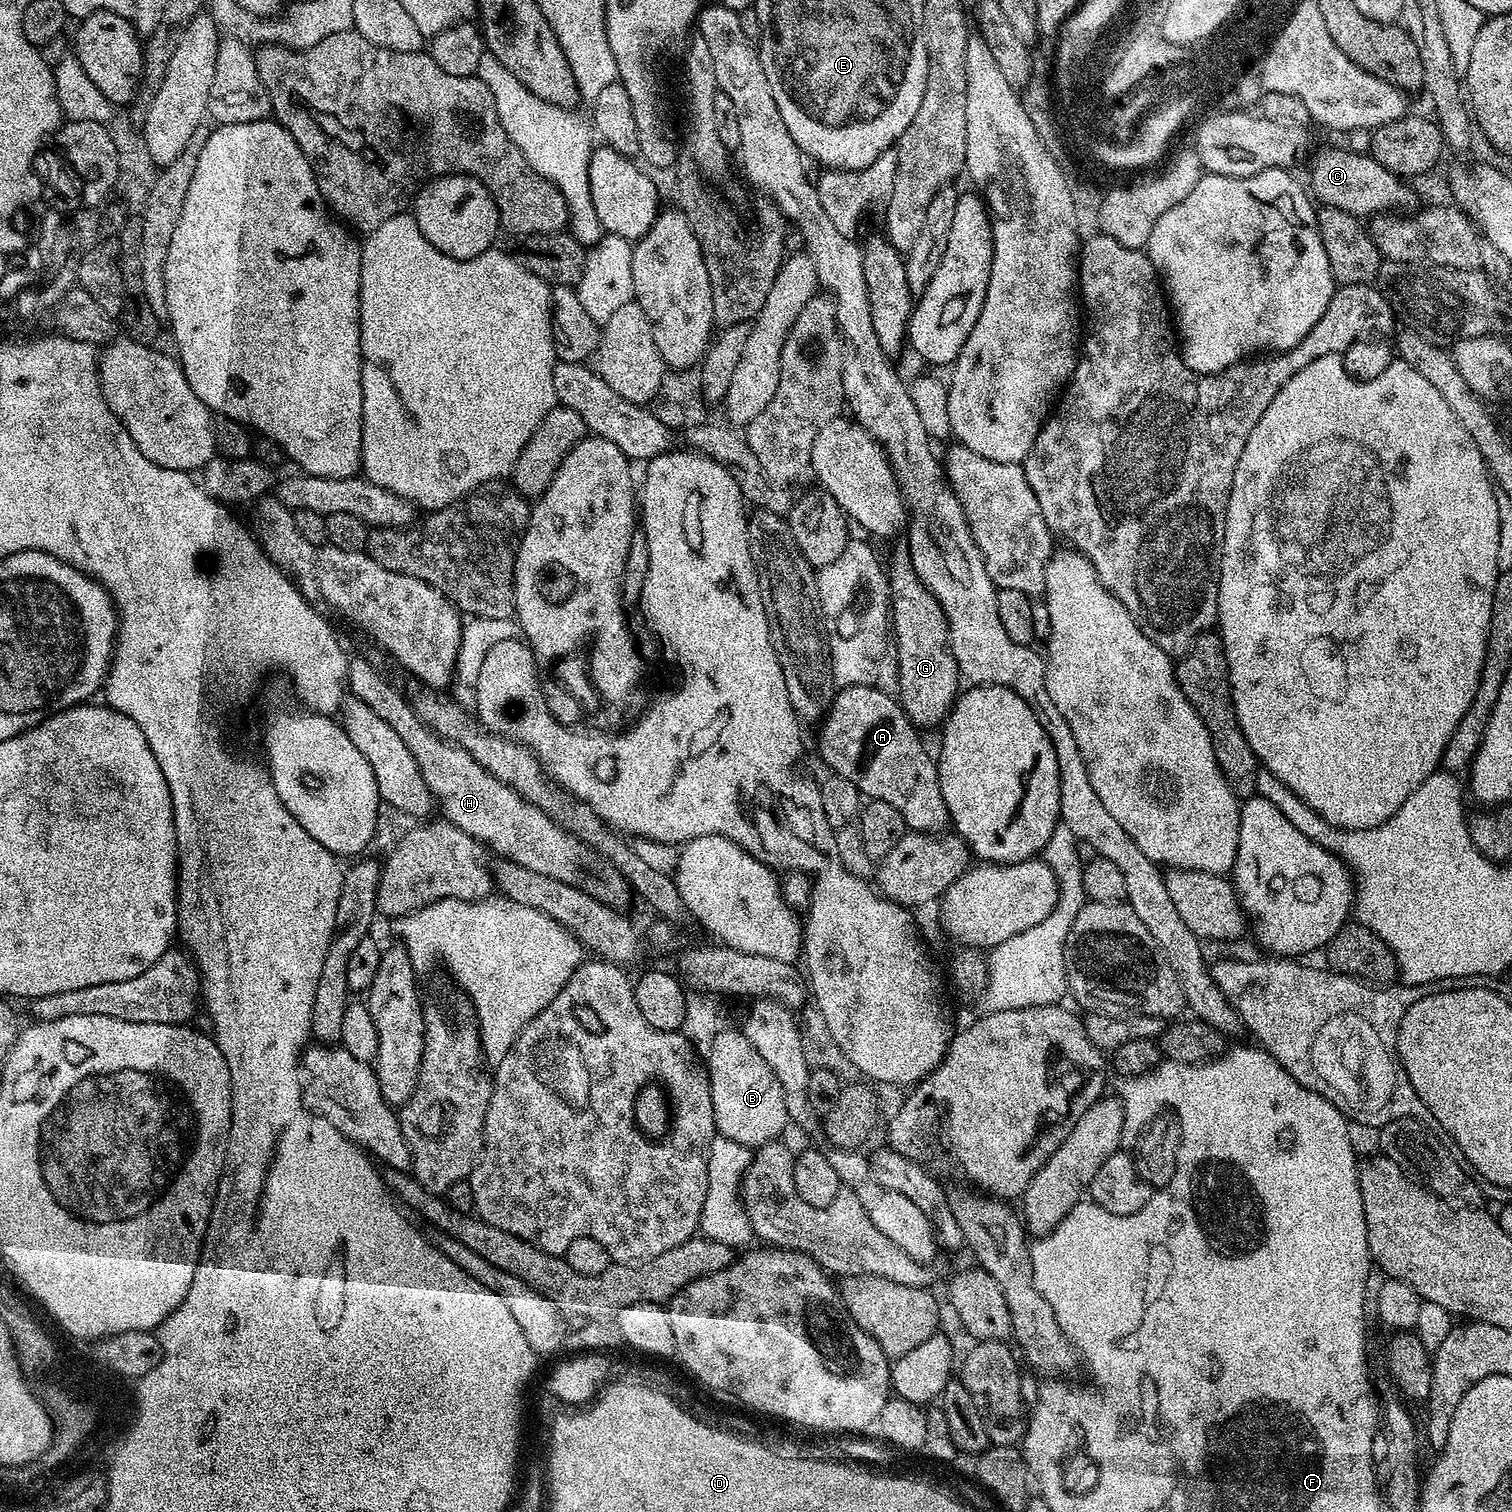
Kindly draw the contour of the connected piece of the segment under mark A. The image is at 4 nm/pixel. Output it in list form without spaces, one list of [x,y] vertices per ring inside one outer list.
[[[870,684],[841,687],[833,695],[832,705],[819,725],[816,748],[820,751],[820,760],[831,775],[849,780],[861,797],[890,802],[890,806],[902,814],[905,829],[943,833],[950,821],[940,789],[937,761],[933,753],[931,756],[924,749],[921,733],[902,710],[899,699],[889,692]]]

